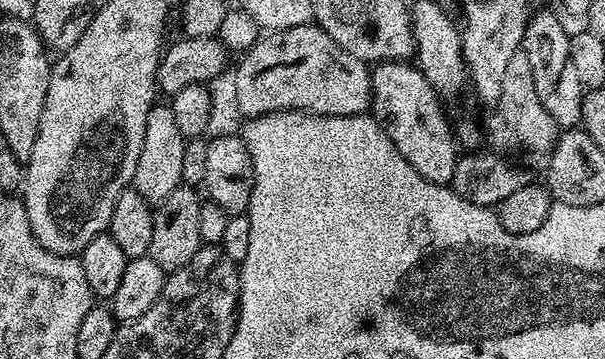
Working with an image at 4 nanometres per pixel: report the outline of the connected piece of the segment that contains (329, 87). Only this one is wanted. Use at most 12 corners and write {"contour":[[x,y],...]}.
{"contour":[[312,23],[265,34],[236,107],[364,115],[369,64]]}

